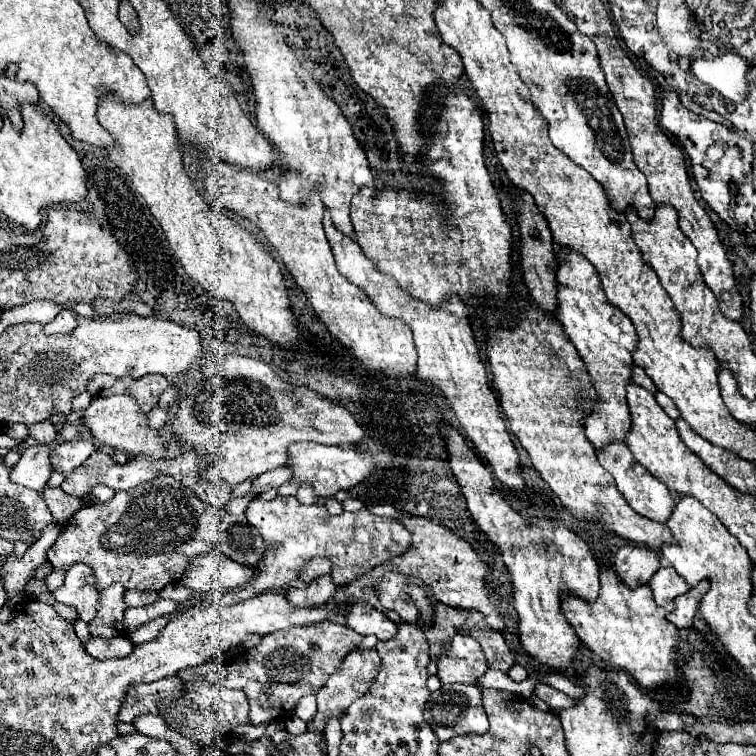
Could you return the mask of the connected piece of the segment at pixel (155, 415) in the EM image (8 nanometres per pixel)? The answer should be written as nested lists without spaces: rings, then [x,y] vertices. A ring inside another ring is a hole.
[[[154,406],[154,408],[148,412],[148,416],[150,416],[150,426],[152,426],[152,428],[160,428],[160,426],[166,422],[166,418],[168,418],[168,410],[170,410],[170,406]]]

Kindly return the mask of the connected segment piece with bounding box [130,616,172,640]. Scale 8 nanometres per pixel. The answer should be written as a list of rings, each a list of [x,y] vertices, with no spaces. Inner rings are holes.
[[[162,616],[162,618],[156,618],[156,620],[148,622],[140,630],[134,630],[130,634],[130,640],[156,640],[170,620],[172,620],[172,616]]]

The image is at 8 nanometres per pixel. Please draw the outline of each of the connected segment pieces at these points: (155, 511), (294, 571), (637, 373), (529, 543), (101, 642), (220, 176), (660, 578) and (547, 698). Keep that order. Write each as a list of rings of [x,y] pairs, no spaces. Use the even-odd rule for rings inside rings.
[[[158,476],[142,486],[136,486],[128,492],[116,492],[112,500],[102,504],[86,504],[78,510],[66,524],[64,532],[58,536],[58,542],[48,550],[46,558],[54,568],[66,570],[74,562],[84,562],[94,570],[94,578],[100,590],[120,582],[126,590],[162,590],[168,584],[174,584],[182,578],[192,556],[208,554],[216,550],[220,534],[218,526],[226,508],[216,508],[202,502],[188,486],[172,476]]]
[[[276,496],[268,502],[254,498],[246,510],[246,518],[252,526],[258,528],[266,542],[264,558],[258,564],[258,570],[248,586],[230,590],[220,598],[206,596],[208,602],[220,606],[234,606],[270,588],[284,588],[288,586],[290,580],[298,578],[304,562],[312,556],[330,558],[332,580],[334,584],[342,586],[350,582],[350,578],[354,578],[354,566],[358,566],[358,570],[370,570],[372,566],[378,566],[386,560],[400,556],[412,544],[412,534],[400,520],[374,516],[366,508],[358,512],[342,512],[340,516],[330,516],[326,506],[320,504],[304,506],[298,502],[296,496]],[[274,544],[278,544],[278,550],[274,550]]]
[[[632,366],[632,380],[634,382],[638,382],[640,386],[644,386],[646,390],[650,390],[652,394],[656,392],[656,386],[654,386],[654,382],[646,376],[646,372],[640,368],[640,366]]]
[[[444,420],[440,422],[440,434],[446,442],[448,464],[464,492],[474,522],[500,548],[502,560],[510,570],[522,648],[552,668],[566,668],[576,656],[578,636],[562,611],[560,594],[572,592],[584,600],[594,600],[598,596],[598,562],[594,560],[592,550],[580,534],[566,528],[560,520],[516,512],[496,488],[490,466],[478,458],[464,436]]]
[[[90,636],[90,640],[84,642],[84,650],[92,654],[96,660],[108,660],[108,658],[124,658],[126,654],[130,654],[130,650],[134,650],[134,644],[124,636],[116,638]]]
[[[214,162],[212,168],[206,170],[206,182],[204,182],[204,190],[206,194],[222,208],[232,210],[248,220],[254,222],[256,228],[260,228],[264,232],[264,236],[270,240],[270,244],[280,252],[280,258],[284,260],[286,268],[290,270],[292,278],[296,280],[296,284],[304,290],[304,294],[308,296],[312,308],[316,310],[318,318],[328,326],[328,330],[332,332],[332,336],[336,336],[346,348],[350,348],[352,356],[362,360],[362,366],[366,366],[368,370],[376,370],[382,372],[386,376],[392,378],[400,378],[400,376],[408,376],[414,374],[416,370],[416,350],[414,350],[414,342],[412,342],[412,334],[410,328],[404,320],[400,318],[390,318],[384,316],[378,306],[374,306],[370,302],[370,298],[366,296],[364,290],[360,290],[356,284],[348,282],[336,268],[336,260],[332,254],[332,248],[324,236],[322,230],[322,212],[324,212],[324,204],[320,200],[318,190],[312,190],[308,200],[302,204],[288,204],[278,196],[278,186],[262,176],[254,176],[248,168],[236,166],[236,164],[226,164],[226,162]]]
[[[660,568],[650,580],[648,580],[650,588],[652,588],[652,594],[654,594],[654,600],[658,602],[658,606],[666,604],[666,602],[672,602],[676,596],[684,594],[690,590],[688,582],[672,568]]]
[[[536,684],[534,686],[534,696],[538,696],[540,700],[544,700],[552,710],[558,710],[558,708],[566,708],[566,706],[572,706],[574,704],[574,698],[566,696],[564,692],[548,686],[548,684]]]

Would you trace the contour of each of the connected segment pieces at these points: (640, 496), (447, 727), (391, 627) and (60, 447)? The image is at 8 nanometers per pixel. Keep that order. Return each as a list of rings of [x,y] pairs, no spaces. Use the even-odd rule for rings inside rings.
[[[616,440],[616,442],[606,444],[606,446],[604,446],[602,450],[598,450],[596,454],[598,454],[598,462],[614,476],[616,486],[618,486],[618,490],[622,492],[622,496],[626,498],[626,502],[628,502],[638,514],[642,514],[642,516],[646,516],[646,518],[650,518],[650,520],[656,520],[656,522],[662,522],[662,524],[664,524],[666,518],[670,516],[672,506],[674,506],[674,498],[672,498],[670,490],[668,490],[662,482],[658,482],[654,476],[650,476],[650,472],[648,472],[642,464],[636,462],[636,458],[632,456],[630,448],[628,448],[624,442]]]
[[[466,684],[442,686],[440,690],[432,692],[424,708],[424,720],[432,726],[440,742],[450,740],[456,734],[482,734],[488,730],[488,718],[482,708],[482,694],[476,686],[466,686]]]
[[[358,600],[354,602],[354,610],[350,610],[350,614],[346,614],[346,624],[356,630],[362,636],[370,636],[374,634],[378,640],[388,642],[396,636],[398,632],[398,624],[394,624],[384,612],[378,612],[376,608],[372,608],[370,604]]]
[[[70,440],[70,442],[60,442],[54,446],[52,452],[52,468],[60,472],[70,472],[86,462],[86,458],[96,452],[98,446],[92,440]]]

